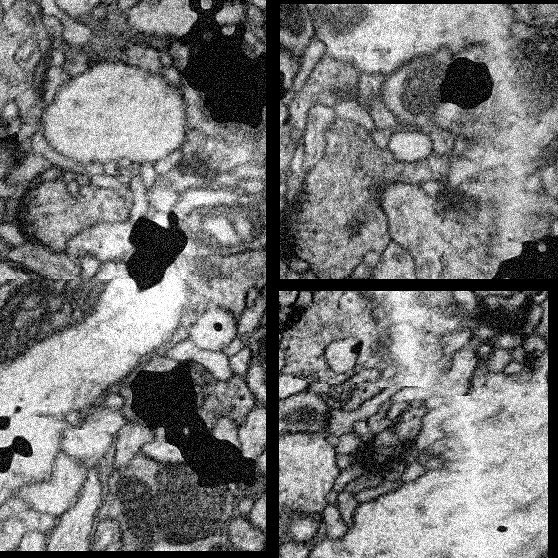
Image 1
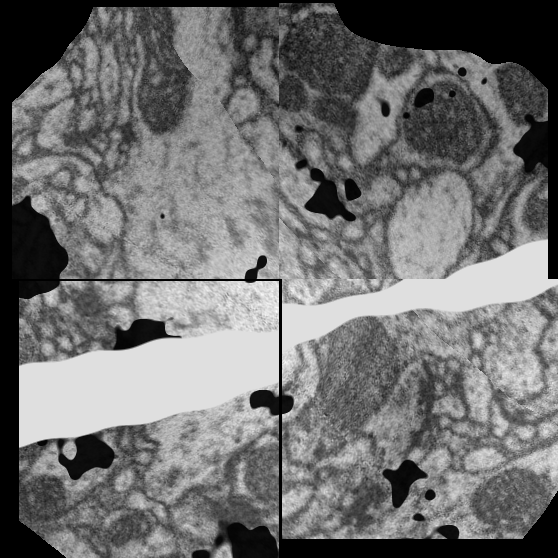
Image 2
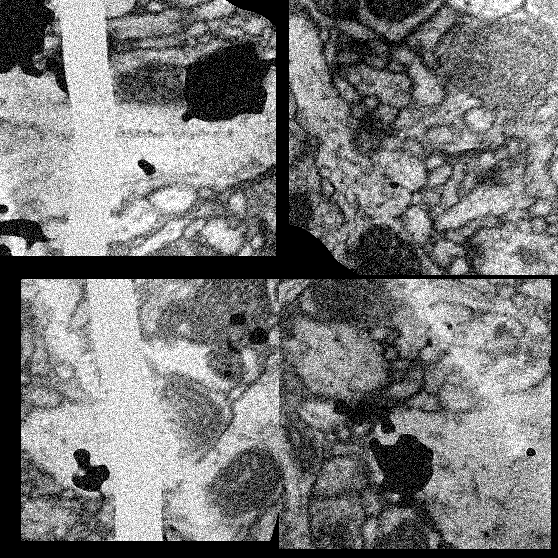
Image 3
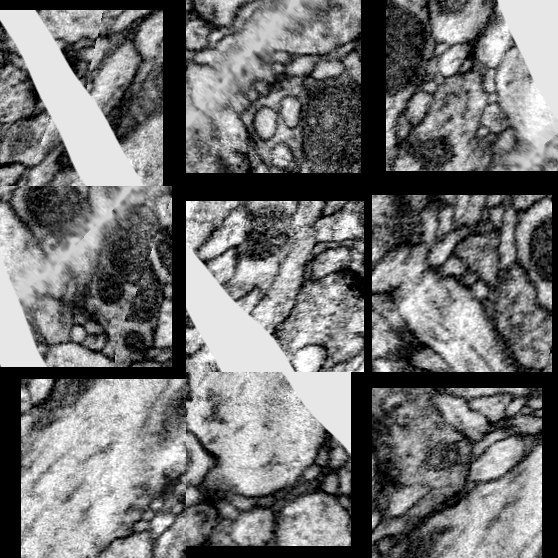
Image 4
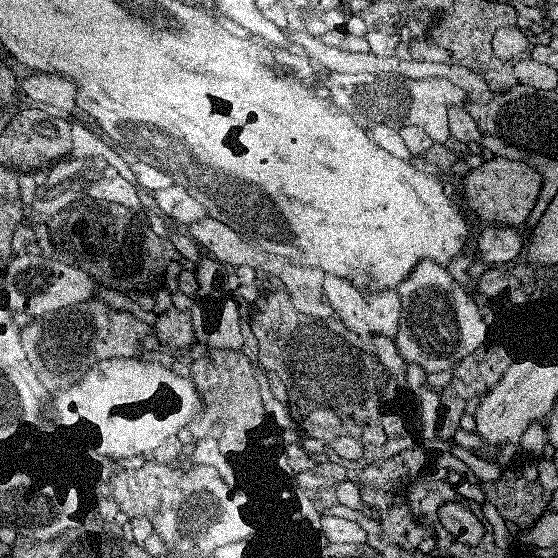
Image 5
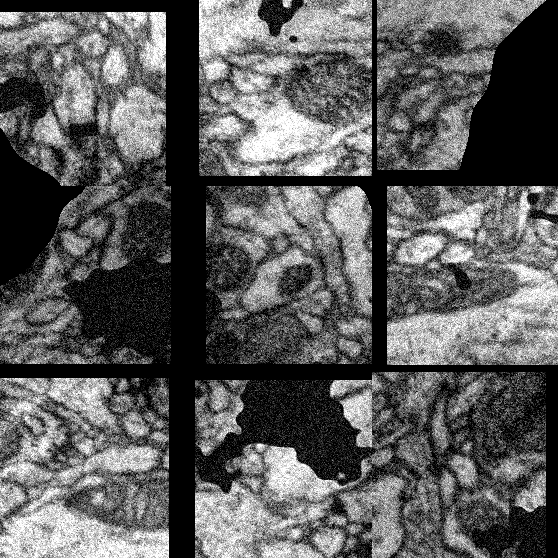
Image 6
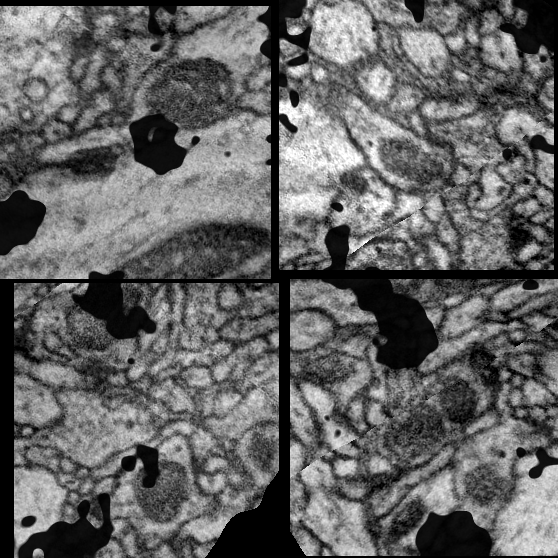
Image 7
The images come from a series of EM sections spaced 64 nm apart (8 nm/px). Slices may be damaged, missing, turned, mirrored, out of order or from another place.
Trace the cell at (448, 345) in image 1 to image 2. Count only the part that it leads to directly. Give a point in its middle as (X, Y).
(62, 179)

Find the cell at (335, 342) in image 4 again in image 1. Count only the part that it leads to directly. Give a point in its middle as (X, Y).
(334, 313)

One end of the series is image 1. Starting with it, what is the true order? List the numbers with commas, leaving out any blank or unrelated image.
1, 2, 3, 4, 5, 6, 7

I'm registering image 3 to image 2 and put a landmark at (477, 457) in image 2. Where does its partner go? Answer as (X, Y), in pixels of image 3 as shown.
(422, 221)

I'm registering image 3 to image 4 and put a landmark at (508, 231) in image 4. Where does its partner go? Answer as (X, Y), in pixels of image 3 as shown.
(380, 38)

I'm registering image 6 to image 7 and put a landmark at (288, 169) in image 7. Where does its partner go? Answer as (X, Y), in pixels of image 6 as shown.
(56, 549)

